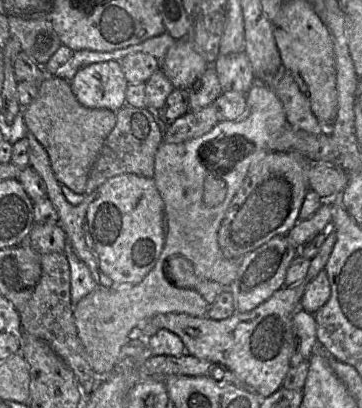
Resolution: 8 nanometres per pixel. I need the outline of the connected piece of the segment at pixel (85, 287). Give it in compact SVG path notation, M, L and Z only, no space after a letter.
M66 238L64 254L70 270L70 299L72 305L96 289L97 285L87 265L76 255Z

